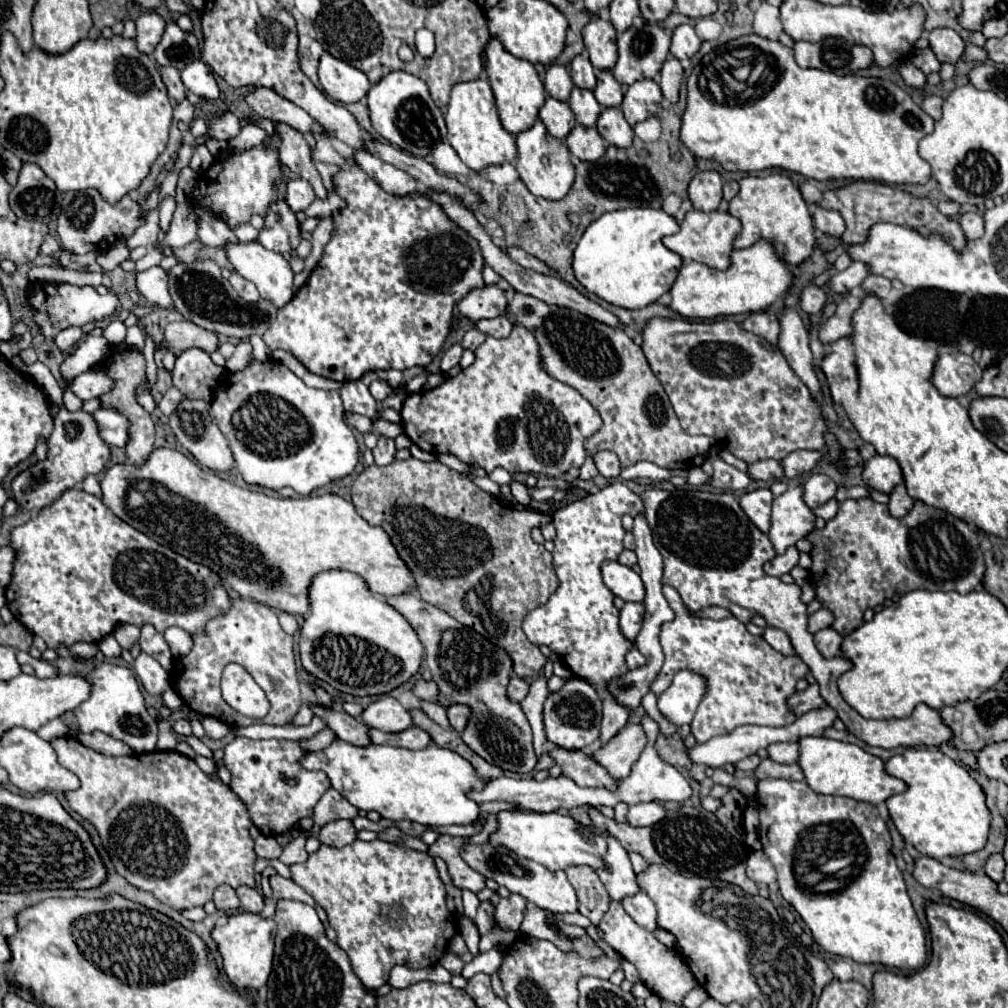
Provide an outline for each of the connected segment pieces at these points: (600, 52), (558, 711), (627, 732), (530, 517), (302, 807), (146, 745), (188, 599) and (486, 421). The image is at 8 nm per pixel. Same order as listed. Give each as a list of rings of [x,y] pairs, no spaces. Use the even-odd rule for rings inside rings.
[[[596,17],[582,29],[582,37],[584,37],[584,45],[590,53],[592,65],[596,69],[610,71],[618,59],[616,29],[612,27],[612,23]]]
[[[570,675],[564,687],[560,691],[550,693],[544,703],[546,737],[562,749],[580,751],[592,745],[600,737],[600,723],[602,723],[602,699],[588,681],[576,679],[576,675]]]
[[[626,725],[604,747],[592,751],[590,757],[596,759],[596,763],[600,763],[614,779],[624,779],[630,775],[630,769],[644,747],[646,733],[642,731],[642,725]]]
[[[414,457],[406,461],[394,461],[386,467],[366,467],[352,485],[352,503],[358,515],[364,517],[370,525],[380,525],[386,529],[400,557],[414,573],[418,593],[424,601],[506,649],[514,661],[514,673],[518,677],[532,679],[540,673],[546,657],[524,635],[522,619],[532,609],[544,605],[558,589],[552,555],[544,549],[544,545],[538,545],[530,537],[534,527],[552,521],[548,513],[510,507],[440,461],[424,463]]]
[[[236,737],[234,741],[230,741],[224,747],[224,765],[232,773],[230,787],[248,805],[250,819],[260,829],[262,835],[276,837],[276,835],[288,833],[300,819],[312,817],[316,803],[324,795],[324,791],[330,789],[328,775],[324,775],[322,771],[306,771],[304,767],[300,767],[300,759],[306,753],[308,751],[302,749],[300,741],[288,741],[288,739],[258,739],[258,741],[254,741],[254,739],[246,739],[246,737]],[[286,779],[294,779],[296,783],[290,785],[290,783],[286,783]]]
[[[100,663],[94,667],[92,673],[86,675],[86,679],[88,683],[92,683],[90,697],[84,703],[80,703],[80,707],[76,707],[74,711],[80,731],[82,733],[102,731],[114,739],[128,743],[132,749],[136,749],[136,753],[156,751],[158,727],[146,709],[146,701],[138,687],[134,671],[130,667]]]
[[[68,489],[68,491],[64,491],[64,493],[60,495],[60,499],[56,499],[56,503],[44,507],[44,509],[42,509],[38,515],[34,515],[28,523],[16,527],[16,529],[12,531],[12,547],[16,549],[16,563],[14,563],[12,581],[10,581],[10,585],[6,587],[8,609],[12,611],[12,615],[14,615],[20,623],[24,623],[24,627],[26,627],[30,633],[40,635],[40,637],[46,641],[48,649],[56,649],[60,643],[64,643],[64,645],[68,645],[68,647],[70,647],[72,643],[78,643],[78,641],[98,643],[102,637],[110,635],[118,623],[132,623],[132,625],[138,625],[138,627],[142,627],[144,623],[152,623],[152,625],[156,627],[156,631],[160,631],[160,633],[164,633],[168,627],[176,625],[176,627],[188,631],[190,635],[194,635],[194,633],[202,633],[202,631],[204,631],[204,625],[206,625],[208,619],[212,619],[212,617],[216,617],[216,615],[222,615],[222,613],[228,611],[228,607],[230,607],[230,597],[228,597],[228,593],[226,593],[226,589],[224,589],[220,577],[218,577],[214,571],[210,571],[208,567],[198,565],[198,563],[194,563],[194,561],[190,561],[190,559],[186,559],[186,557],[174,553],[174,551],[168,549],[168,547],[158,545],[156,541],[152,541],[152,539],[146,537],[144,533],[136,531],[134,527],[130,527],[128,523],[124,523],[122,519],[118,519],[98,497],[94,497],[94,495],[86,493],[86,491],[80,491],[80,489]]]
[[[516,325],[504,339],[488,337],[474,353],[476,361],[456,377],[448,377],[440,387],[408,393],[400,417],[402,429],[412,443],[434,455],[452,453],[460,461],[482,467],[488,473],[502,467],[508,473],[558,477],[572,467],[580,469],[586,459],[584,441],[602,427],[602,419],[600,413],[576,389],[552,379],[544,371],[536,337],[526,327]]]

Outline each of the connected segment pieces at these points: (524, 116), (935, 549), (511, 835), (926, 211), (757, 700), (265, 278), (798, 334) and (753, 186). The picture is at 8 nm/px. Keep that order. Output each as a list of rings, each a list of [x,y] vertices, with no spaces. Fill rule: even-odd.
[[[490,39],[490,43],[486,45],[486,55],[488,55],[486,75],[488,75],[488,81],[490,81],[494,97],[496,97],[498,117],[502,121],[502,127],[508,133],[518,135],[520,131],[526,131],[528,127],[532,127],[532,123],[538,119],[540,107],[546,101],[546,91],[544,91],[542,79],[538,77],[532,63],[510,55],[508,51],[504,51],[502,43],[496,39]]]
[[[846,499],[840,503],[838,515],[830,519],[824,529],[812,531],[808,539],[814,545],[810,573],[816,581],[816,599],[826,609],[834,611],[836,621],[832,627],[842,635],[848,635],[860,627],[864,611],[882,605],[884,599],[892,597],[892,593],[904,595],[922,587],[930,591],[968,593],[976,589],[984,577],[984,559],[976,531],[972,531],[966,521],[922,501],[916,501],[914,509],[906,517],[896,519],[888,513],[886,505],[876,503],[874,499]]]
[[[500,811],[498,813],[500,829],[490,837],[490,845],[498,847],[504,845],[510,851],[518,853],[520,857],[526,857],[530,861],[536,861],[544,865],[548,871],[560,871],[574,865],[588,865],[592,869],[604,867],[610,871],[610,867],[604,863],[604,855],[608,851],[608,843],[602,835],[594,833],[582,833],[580,823],[574,821],[570,815],[562,815],[558,811],[554,813],[512,813],[512,811]]]
[[[854,181],[850,185],[846,185],[844,189],[834,189],[834,191],[826,191],[824,199],[820,203],[820,207],[826,209],[836,209],[842,213],[844,221],[846,221],[846,235],[844,235],[844,243],[852,245],[852,243],[862,243],[864,235],[868,235],[868,227],[872,227],[872,223],[894,223],[894,225],[904,225],[910,229],[916,229],[922,235],[930,235],[934,231],[942,233],[956,249],[962,249],[966,243],[966,235],[960,227],[958,221],[948,219],[946,215],[942,215],[932,203],[930,199],[918,199],[912,197],[904,191],[900,191],[898,187],[890,187],[884,183],[872,183],[872,181]]]
[[[664,585],[664,597],[674,609],[676,619],[662,625],[660,645],[666,661],[652,683],[652,691],[656,695],[663,693],[682,669],[694,671],[706,679],[706,687],[712,689],[712,699],[700,701],[692,721],[692,733],[698,743],[730,733],[738,725],[784,727],[796,719],[788,707],[788,697],[794,693],[798,679],[804,679],[808,673],[808,667],[804,667],[798,655],[780,655],[762,637],[750,635],[736,617],[720,621],[692,617],[674,587]]]
[[[238,243],[238,245],[226,245],[226,253],[228,253],[228,259],[230,263],[234,265],[236,273],[240,273],[244,279],[252,281],[260,295],[268,301],[272,301],[274,307],[284,307],[292,295],[294,295],[294,289],[292,289],[292,281],[294,281],[294,271],[290,269],[290,263],[280,255],[280,253],[274,253],[274,251],[268,251],[264,249],[260,243]]]
[[[784,307],[780,327],[782,327],[780,343],[778,343],[780,351],[788,359],[788,365],[792,367],[792,371],[810,389],[814,401],[818,401],[822,407],[820,383],[818,383],[818,377],[812,369],[812,351],[808,347],[808,331],[804,329],[800,315],[794,309]]]
[[[774,173],[768,177],[740,179],[740,191],[730,201],[728,213],[742,221],[742,233],[734,241],[736,249],[746,249],[760,239],[768,239],[774,243],[776,253],[790,265],[802,263],[814,251],[816,229],[814,229],[812,215],[806,207],[806,201],[802,199],[802,193],[786,175]]]

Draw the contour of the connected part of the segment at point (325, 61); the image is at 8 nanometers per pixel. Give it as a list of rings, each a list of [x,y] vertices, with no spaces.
[[[328,53],[320,57],[318,75],[326,95],[330,95],[334,101],[340,101],[344,105],[364,99],[372,87],[362,71],[350,67],[344,61],[334,59]]]

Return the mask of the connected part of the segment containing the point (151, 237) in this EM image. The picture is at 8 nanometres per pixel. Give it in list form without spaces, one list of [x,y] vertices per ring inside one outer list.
[[[158,209],[150,211],[144,225],[140,225],[132,237],[126,239],[128,249],[136,247],[152,247],[158,241]]]

